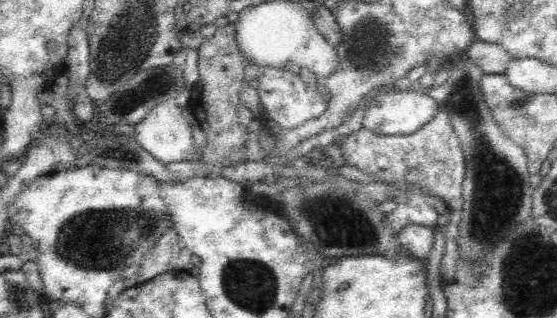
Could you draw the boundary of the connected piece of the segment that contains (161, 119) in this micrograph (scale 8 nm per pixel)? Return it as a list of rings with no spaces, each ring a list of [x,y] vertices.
[[[174,99],[156,104],[156,107],[146,114],[146,118],[134,125],[134,128],[134,135],[140,147],[164,165],[182,160],[189,161],[198,153],[192,134],[193,129],[182,116],[182,108],[176,106]]]

